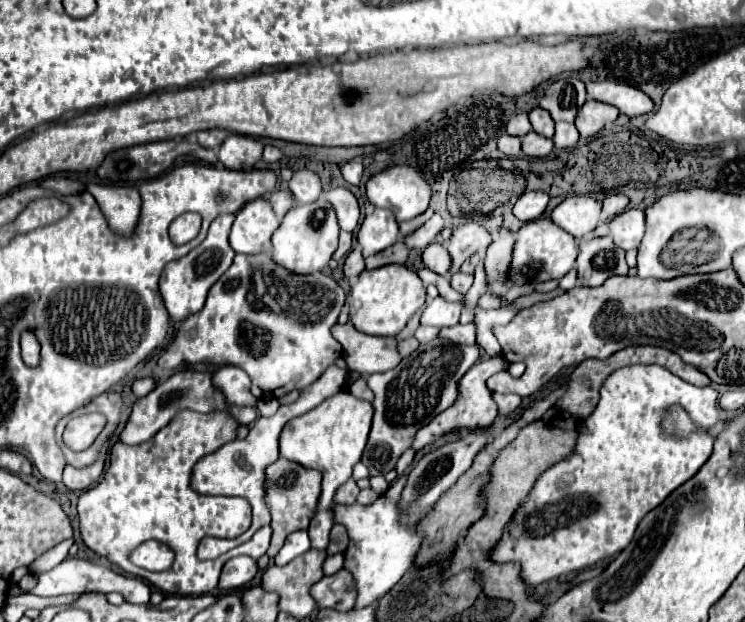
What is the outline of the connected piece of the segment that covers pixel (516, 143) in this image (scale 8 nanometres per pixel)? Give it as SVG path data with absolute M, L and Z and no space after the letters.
M503 133L497 139L497 147L501 153L505 153L505 155L509 155L509 157L515 157L515 155L521 153L521 139Z

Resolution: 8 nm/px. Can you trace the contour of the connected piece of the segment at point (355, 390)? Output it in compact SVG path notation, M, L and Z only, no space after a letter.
M365 377L357 379L355 383L351 383L351 385L349 385L349 391L351 391L355 397L359 397L359 399L365 399L365 401L371 401L371 399L373 399L373 391L367 387Z

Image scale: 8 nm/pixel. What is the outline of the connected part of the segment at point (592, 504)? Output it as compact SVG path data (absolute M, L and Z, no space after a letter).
M629 365L617 369L613 377L605 379L599 395L595 411L583 419L581 431L577 429L575 451L541 473L525 501L517 507L513 519L505 525L499 545L489 551L489 559L495 563L519 563L521 579L531 587L557 579L559 575L583 571L621 553L633 539L639 521L661 505L679 485L691 479L709 459L715 441L711 435L693 433L687 439L675 439L661 433L659 421L669 405L683 405L689 417L701 427L711 427L723 417L719 393L713 387L695 387L659 365Z

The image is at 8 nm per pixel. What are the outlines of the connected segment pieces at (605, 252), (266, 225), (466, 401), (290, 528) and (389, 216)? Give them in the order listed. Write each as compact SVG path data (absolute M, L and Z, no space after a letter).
M609 235L579 241L577 273L581 285L599 287L607 277L625 275L627 269L625 251L621 251Z
M267 199L249 201L235 217L231 227L231 247L235 253L271 251L271 235L279 227L279 219Z
M491 357L491 359L485 359L485 361L475 363L475 365L461 377L459 389L457 389L457 391L459 391L459 397L457 397L457 401L453 403L453 407L449 407L449 409L445 409L443 413L435 415L425 427L421 427L421 429L417 431L413 443L411 443L411 449L413 449L413 451L421 451L423 447L435 443L439 437L443 437L443 435L447 435L447 433L451 433L451 431L455 431L455 429L471 429L471 431L475 431L475 429L489 429L489 427L493 425L495 417L497 417L498 406L497 403L493 401L491 391L487 389L485 381L487 381L491 375L495 375L497 371L503 371L503 369L507 369L507 367L509 367L509 363L507 363L503 357Z
M279 457L273 465L267 467L267 483L265 485L267 485L267 505L273 515L273 521L271 521L273 539L271 539L271 547L269 547L267 555L275 557L279 547L283 545L285 537L297 529L307 529L309 521L317 513L317 503L319 503L319 495L321 495L321 473L301 467L299 463L293 463L285 457Z
M375 209L371 215L365 217L359 233L357 243L361 245L363 257L375 255L385 247L391 247L399 239L399 225L395 221L393 211Z

